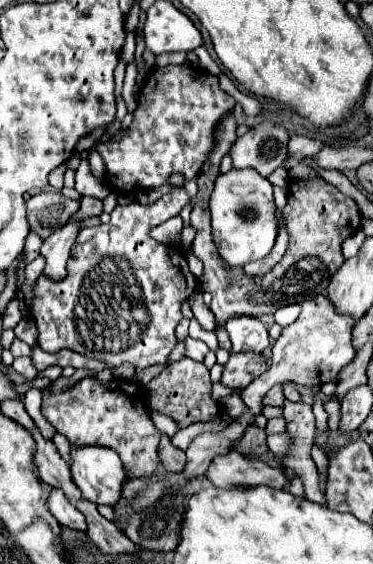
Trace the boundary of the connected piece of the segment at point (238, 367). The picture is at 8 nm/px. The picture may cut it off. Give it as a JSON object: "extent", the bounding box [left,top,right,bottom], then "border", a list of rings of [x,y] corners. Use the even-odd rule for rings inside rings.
{"extent":[222,353,266,389],"border":[[[232,353],[230,361],[224,365],[222,383],[236,389],[248,387],[258,375],[266,371],[266,357],[264,353]]]}

